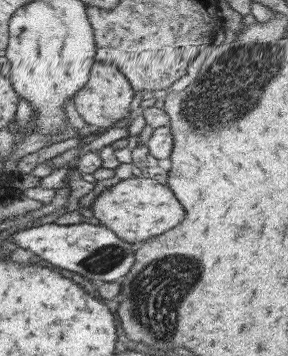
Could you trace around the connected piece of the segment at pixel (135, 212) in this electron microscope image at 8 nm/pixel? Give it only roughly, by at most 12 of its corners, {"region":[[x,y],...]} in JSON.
{"region":[[116,180],[89,210],[135,245],[185,216],[169,187]]}

